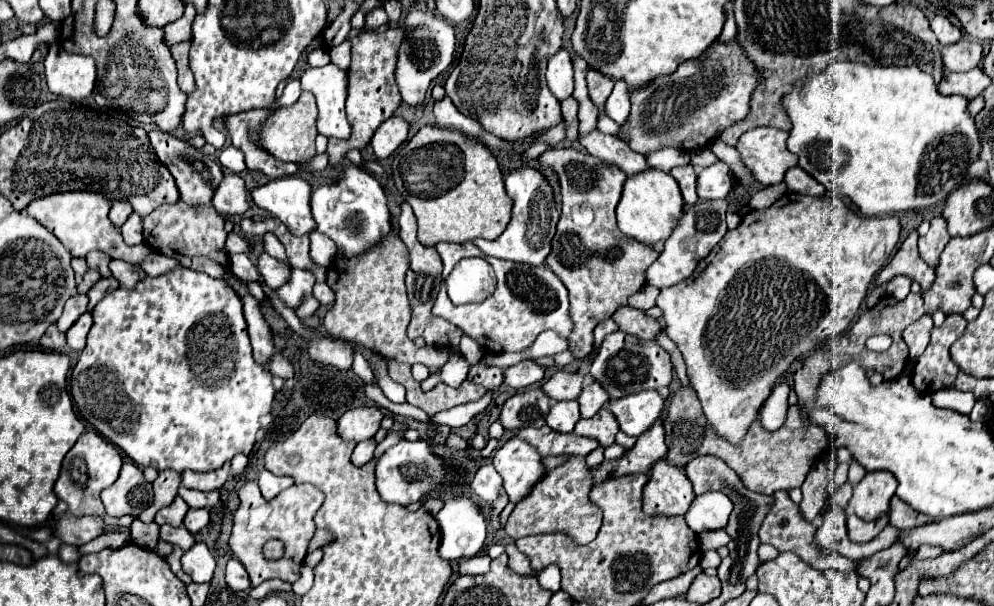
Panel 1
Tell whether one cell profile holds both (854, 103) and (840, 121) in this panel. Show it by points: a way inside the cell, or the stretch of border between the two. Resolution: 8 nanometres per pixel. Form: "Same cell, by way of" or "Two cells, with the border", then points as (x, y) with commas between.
Same cell, by way of (854, 118)

